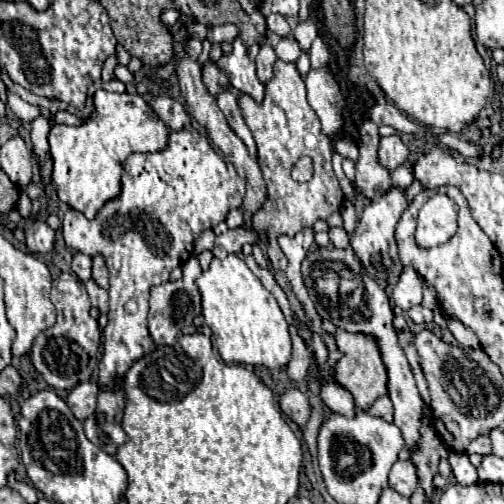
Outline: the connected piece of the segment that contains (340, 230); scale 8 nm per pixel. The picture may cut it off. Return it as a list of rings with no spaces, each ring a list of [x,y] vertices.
[[[330,227],[328,235],[330,235],[330,241],[332,241],[336,247],[348,247],[348,243],[350,243],[348,233],[344,231],[344,227]]]

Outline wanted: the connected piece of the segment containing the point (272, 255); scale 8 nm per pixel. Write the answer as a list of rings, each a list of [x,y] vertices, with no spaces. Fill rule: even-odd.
[[[280,59],[274,63],[274,77],[266,83],[264,101],[260,105],[248,95],[240,95],[238,105],[246,119],[246,125],[254,135],[258,147],[258,165],[268,187],[268,201],[252,217],[252,227],[254,231],[268,233],[268,259],[276,269],[284,271],[288,267],[288,261],[280,251],[276,239],[280,235],[294,237],[302,227],[312,227],[318,219],[328,219],[332,213],[340,211],[344,195],[332,171],[330,137],[324,137],[320,133],[320,121],[306,101],[306,87],[294,63],[284,63]],[[302,155],[308,155],[314,161],[314,177],[308,183],[296,183],[290,177],[292,165]]]

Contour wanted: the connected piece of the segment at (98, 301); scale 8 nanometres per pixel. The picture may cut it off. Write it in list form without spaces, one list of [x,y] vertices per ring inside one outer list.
[[[94,279],[86,281],[86,291],[88,291],[88,297],[92,301],[94,307],[100,309],[100,313],[108,313],[108,293],[96,285]]]

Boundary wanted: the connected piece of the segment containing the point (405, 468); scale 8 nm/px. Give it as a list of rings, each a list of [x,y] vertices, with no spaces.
[[[396,461],[390,469],[390,487],[404,497],[410,497],[416,489],[416,469],[412,461]]]

